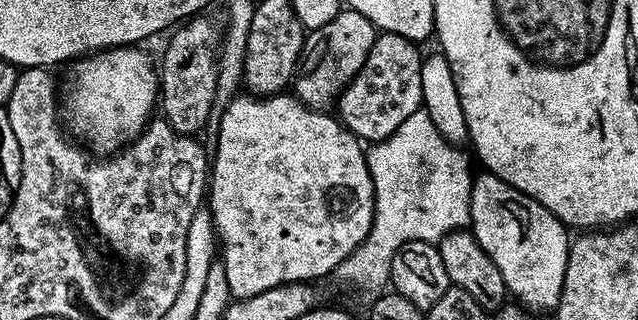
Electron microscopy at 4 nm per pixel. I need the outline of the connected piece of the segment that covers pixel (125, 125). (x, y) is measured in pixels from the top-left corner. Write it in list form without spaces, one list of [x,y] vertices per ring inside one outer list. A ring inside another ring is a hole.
[[[140,45],[109,47],[107,51],[83,56],[67,68],[69,69],[68,76],[62,79],[62,115],[66,120],[67,130],[77,140],[87,144],[93,152],[115,152],[125,141],[139,135],[148,126],[157,110],[160,97],[160,76],[154,66],[154,59],[151,59],[143,51],[144,49]]]

